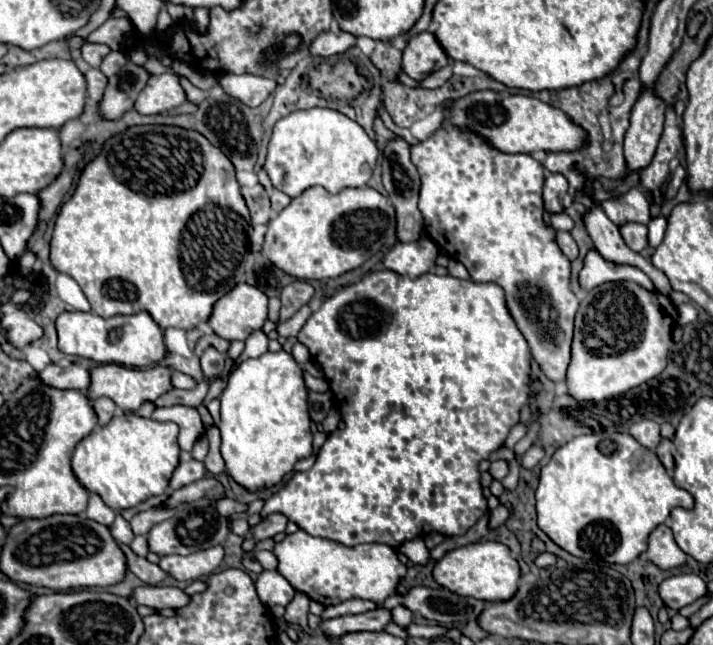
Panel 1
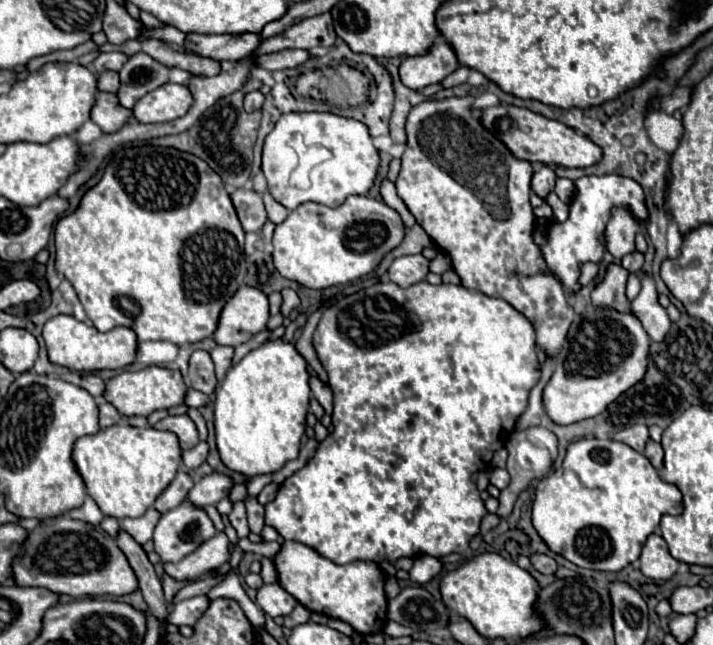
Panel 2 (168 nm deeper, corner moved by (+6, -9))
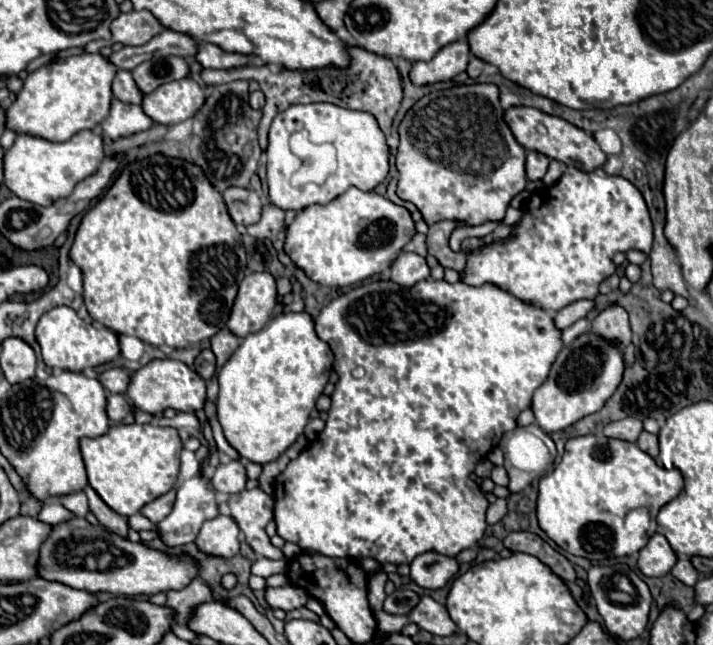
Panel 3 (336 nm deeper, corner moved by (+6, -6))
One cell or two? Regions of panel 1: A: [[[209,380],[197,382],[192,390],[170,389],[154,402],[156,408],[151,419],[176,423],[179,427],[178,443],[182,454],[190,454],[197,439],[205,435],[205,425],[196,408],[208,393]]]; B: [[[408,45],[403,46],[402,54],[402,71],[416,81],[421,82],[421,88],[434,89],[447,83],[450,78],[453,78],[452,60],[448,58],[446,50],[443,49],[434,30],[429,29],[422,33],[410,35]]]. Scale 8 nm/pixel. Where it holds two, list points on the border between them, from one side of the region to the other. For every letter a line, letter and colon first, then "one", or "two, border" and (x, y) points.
A: two, border (156, 408), (173, 404), (186, 404), (195, 408)
B: two, border (451, 61), (445, 66), (432, 71), (420, 81)

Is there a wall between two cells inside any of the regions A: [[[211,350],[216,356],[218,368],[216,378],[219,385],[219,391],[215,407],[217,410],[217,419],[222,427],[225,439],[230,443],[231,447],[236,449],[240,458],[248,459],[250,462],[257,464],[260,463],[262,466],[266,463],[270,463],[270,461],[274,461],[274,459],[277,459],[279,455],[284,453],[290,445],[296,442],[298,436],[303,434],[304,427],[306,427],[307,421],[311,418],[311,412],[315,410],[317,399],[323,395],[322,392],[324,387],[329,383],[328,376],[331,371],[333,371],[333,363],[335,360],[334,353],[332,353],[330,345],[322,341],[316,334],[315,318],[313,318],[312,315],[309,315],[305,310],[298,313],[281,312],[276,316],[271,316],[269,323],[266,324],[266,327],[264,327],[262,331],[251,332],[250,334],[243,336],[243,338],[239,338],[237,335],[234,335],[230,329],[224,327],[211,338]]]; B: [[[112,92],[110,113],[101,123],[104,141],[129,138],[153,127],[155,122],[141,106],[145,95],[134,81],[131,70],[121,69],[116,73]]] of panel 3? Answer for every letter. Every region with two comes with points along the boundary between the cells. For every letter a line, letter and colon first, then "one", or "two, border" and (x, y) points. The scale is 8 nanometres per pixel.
A: two, border (241, 338), (238, 346), (218, 369)
B: two, border (113, 98), (127, 102), (140, 105)

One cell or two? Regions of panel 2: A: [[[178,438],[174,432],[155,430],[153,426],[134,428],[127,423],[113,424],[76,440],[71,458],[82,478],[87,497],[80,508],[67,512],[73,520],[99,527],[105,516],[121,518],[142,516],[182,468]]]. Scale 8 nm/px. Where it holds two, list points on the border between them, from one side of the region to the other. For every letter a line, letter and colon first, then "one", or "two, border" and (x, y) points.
A: two, border (87, 495), (90, 496), (105, 515)

